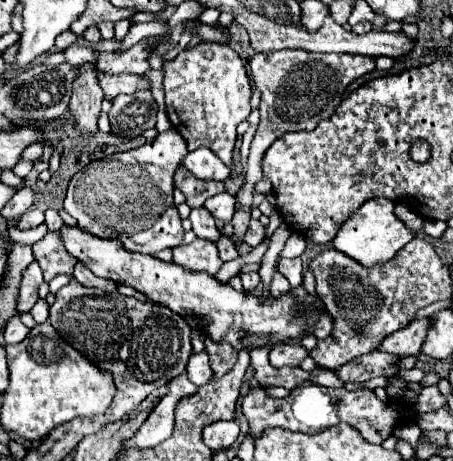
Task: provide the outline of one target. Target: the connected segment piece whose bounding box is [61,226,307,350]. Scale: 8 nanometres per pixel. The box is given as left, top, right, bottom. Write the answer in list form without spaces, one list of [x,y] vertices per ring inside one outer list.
[[[63,226],[61,236],[67,252],[81,264],[85,264],[93,274],[109,278],[117,284],[133,286],[149,300],[165,304],[173,312],[181,314],[191,328],[209,332],[213,340],[227,340],[237,350],[253,350],[261,344],[283,344],[289,338],[301,338],[307,330],[307,324],[295,314],[295,298],[291,294],[259,302],[259,298],[247,292],[241,294],[229,284],[219,284],[209,274],[181,272],[181,268],[177,268],[173,262],[163,262],[153,256],[141,256],[137,252],[125,252],[125,248],[121,248],[121,242],[117,244],[117,240],[101,240],[97,236],[89,236],[77,226]]]

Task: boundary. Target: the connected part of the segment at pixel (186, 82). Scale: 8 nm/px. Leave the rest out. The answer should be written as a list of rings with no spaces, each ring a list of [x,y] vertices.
[[[203,42],[183,50],[175,60],[163,64],[165,104],[167,116],[175,128],[175,114],[179,116],[177,132],[193,152],[201,146],[211,148],[229,168],[233,168],[233,148],[237,138],[237,124],[251,112],[251,84],[243,60],[229,46]]]

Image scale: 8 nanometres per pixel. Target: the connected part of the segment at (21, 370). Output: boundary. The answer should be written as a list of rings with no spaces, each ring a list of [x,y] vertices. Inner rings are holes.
[[[49,322],[37,324],[23,342],[7,346],[7,364],[9,388],[3,394],[1,424],[37,444],[59,424],[109,408],[117,390],[111,372],[91,364]]]

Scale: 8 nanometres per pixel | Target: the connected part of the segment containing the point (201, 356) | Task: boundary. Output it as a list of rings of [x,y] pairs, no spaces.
[[[205,352],[191,354],[189,368],[187,368],[187,376],[197,386],[201,386],[201,384],[205,384],[205,382],[209,382],[213,378],[213,370],[209,366],[209,356]]]

